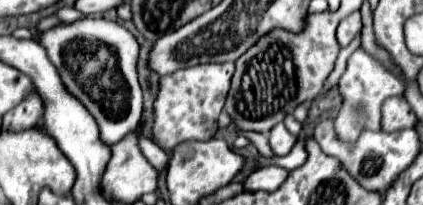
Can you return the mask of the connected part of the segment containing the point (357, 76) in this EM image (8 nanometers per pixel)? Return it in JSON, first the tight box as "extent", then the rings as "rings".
{"extent":[336,48,404,140],"rings":[[[358,48],[348,60],[348,70],[340,78],[340,94],[344,96],[344,106],[336,118],[336,132],[346,140],[356,140],[362,130],[380,130],[382,102],[390,96],[402,96],[404,86],[404,80],[390,74],[378,60]]]}

